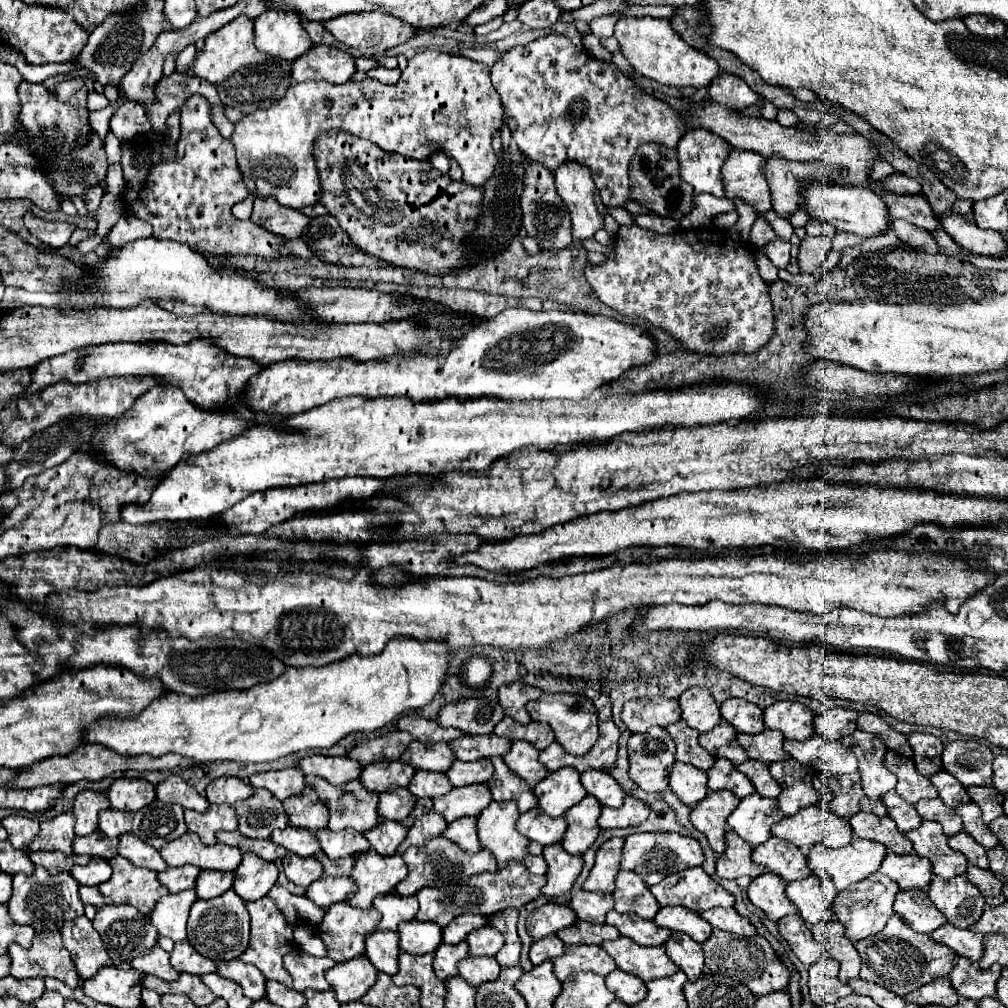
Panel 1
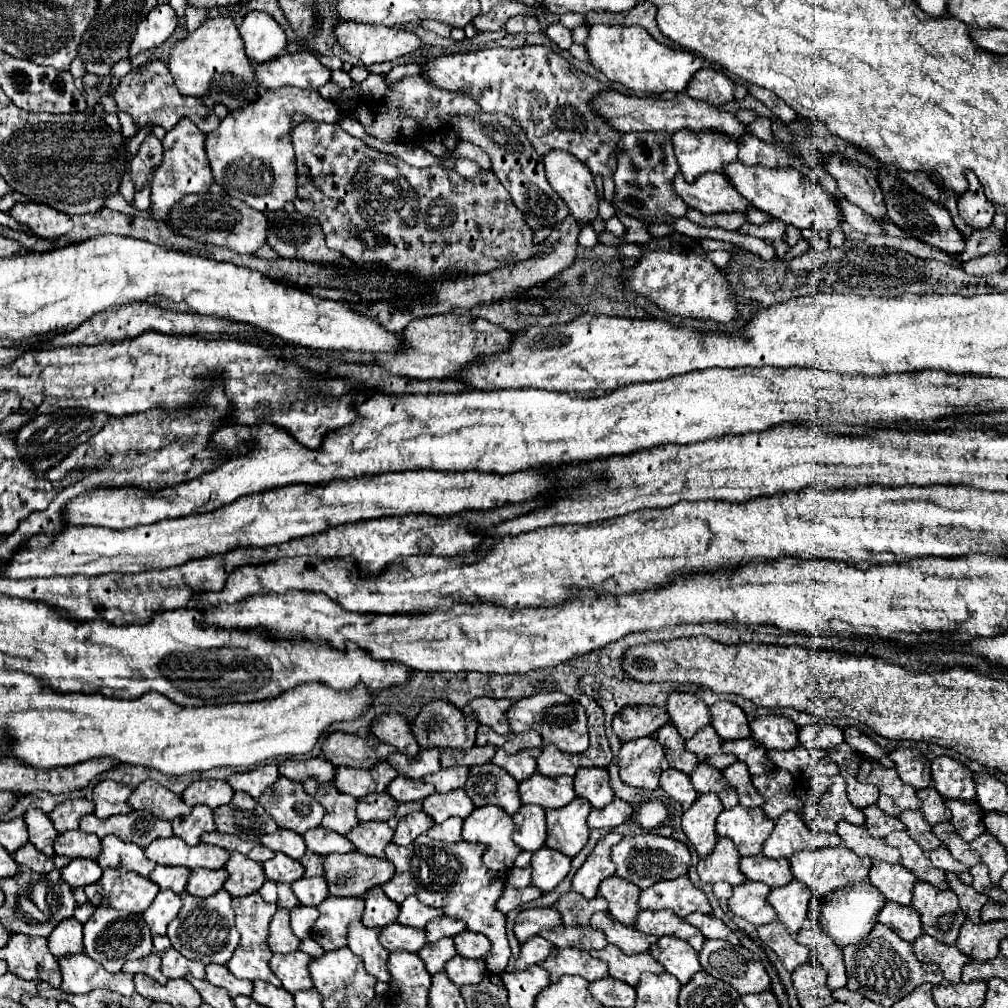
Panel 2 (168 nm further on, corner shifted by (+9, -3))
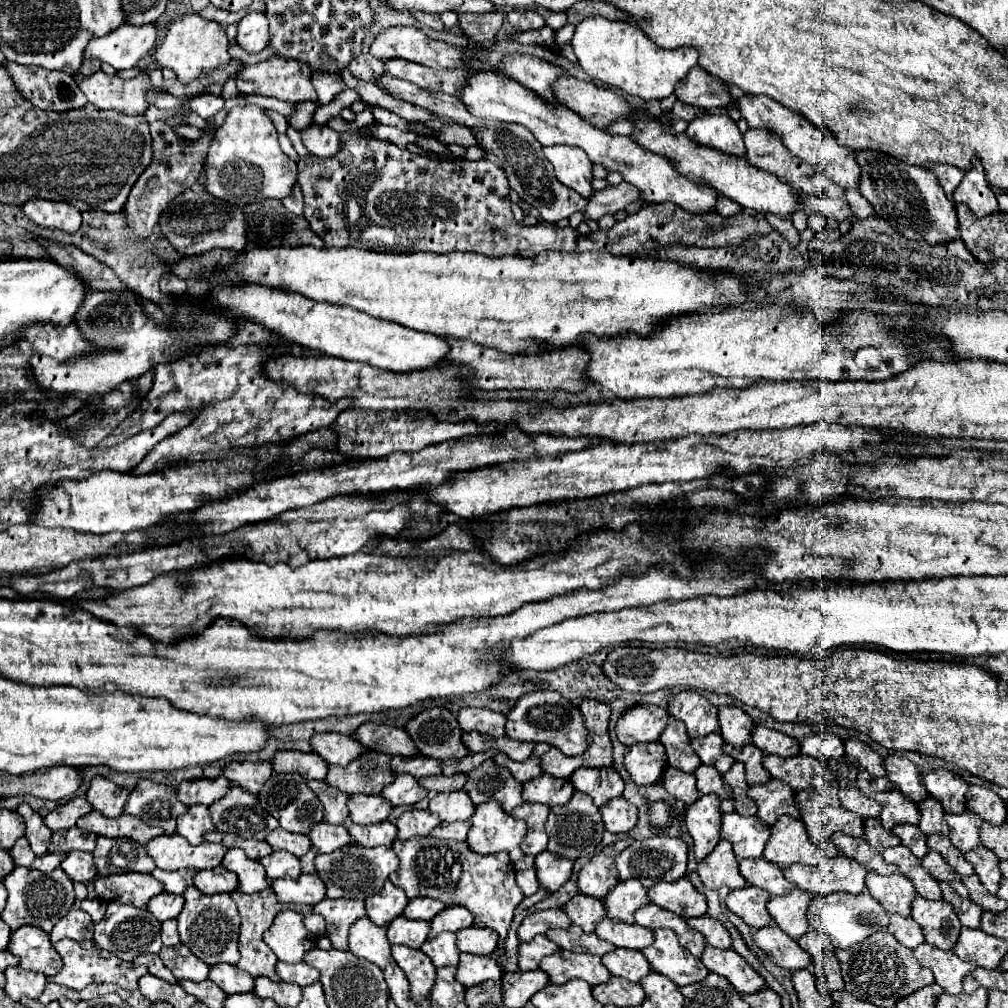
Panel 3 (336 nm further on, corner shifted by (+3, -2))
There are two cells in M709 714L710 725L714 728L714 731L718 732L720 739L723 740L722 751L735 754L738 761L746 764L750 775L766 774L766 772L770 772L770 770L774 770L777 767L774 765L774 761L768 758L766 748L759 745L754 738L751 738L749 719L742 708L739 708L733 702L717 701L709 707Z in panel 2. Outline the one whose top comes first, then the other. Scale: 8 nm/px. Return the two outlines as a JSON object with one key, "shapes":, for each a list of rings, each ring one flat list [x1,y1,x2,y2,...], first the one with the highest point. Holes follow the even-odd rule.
{"shapes":[[[717,701,709,707,710,725,718,732,720,739,737,740,751,737,749,719,736,704,729,701]],[[751,737,723,741,722,751,735,754,738,761,746,764,750,775,766,774,777,767,774,761,768,758,766,748]]]}

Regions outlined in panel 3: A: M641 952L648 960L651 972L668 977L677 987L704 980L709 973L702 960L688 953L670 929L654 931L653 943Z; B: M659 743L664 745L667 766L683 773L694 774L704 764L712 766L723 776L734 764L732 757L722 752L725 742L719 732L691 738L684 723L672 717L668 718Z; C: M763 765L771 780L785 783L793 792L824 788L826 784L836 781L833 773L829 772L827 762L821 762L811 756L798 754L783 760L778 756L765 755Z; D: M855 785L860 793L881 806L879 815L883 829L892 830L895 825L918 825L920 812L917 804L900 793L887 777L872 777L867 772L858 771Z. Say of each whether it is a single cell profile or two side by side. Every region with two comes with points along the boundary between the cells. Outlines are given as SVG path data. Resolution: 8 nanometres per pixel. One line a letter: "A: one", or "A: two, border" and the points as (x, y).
A: one
B: two, border (691, 738), (691, 748), (703, 763)
C: one
D: one

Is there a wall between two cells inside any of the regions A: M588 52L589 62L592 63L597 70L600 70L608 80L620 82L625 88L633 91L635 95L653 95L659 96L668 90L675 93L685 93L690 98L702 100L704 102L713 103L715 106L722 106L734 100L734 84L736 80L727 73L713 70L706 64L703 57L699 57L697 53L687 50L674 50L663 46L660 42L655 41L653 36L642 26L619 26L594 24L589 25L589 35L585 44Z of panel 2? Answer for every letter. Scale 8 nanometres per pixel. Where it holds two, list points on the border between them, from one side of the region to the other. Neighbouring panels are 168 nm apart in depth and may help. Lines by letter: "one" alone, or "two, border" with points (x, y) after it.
A: two, border (706, 65), (691, 78), (684, 90), (685, 92)

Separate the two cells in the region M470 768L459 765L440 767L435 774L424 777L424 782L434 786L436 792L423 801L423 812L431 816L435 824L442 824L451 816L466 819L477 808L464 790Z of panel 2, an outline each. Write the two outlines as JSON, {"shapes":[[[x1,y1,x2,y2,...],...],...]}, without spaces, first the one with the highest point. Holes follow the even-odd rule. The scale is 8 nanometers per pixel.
{"shapes":[[[451,766,451,768,441,768,435,774,427,774,424,782,434,786,436,792,446,793,455,788,462,788,466,785,470,774,470,766]],[[464,787,446,793,435,792,423,801,423,812,431,816,435,824,442,824,451,816,466,819,475,808,477,806,474,806]]]}

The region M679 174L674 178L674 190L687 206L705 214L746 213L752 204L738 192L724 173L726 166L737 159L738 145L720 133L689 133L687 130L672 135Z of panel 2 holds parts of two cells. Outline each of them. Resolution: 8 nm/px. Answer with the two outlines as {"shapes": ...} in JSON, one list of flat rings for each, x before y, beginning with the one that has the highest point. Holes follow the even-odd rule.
{"shapes":[[[687,130,672,135,679,173,691,183,705,172,724,172,737,159,738,145,720,133,689,133]],[[705,172,688,183,683,174,674,178,674,190,687,206,705,214,746,213,752,204,738,192,724,172]]]}

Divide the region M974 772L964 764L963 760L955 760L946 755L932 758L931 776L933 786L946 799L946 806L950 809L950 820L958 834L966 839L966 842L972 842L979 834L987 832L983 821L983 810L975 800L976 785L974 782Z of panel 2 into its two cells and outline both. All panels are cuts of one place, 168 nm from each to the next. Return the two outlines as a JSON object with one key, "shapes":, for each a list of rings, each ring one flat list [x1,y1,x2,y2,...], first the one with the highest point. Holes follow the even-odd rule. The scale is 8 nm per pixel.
{"shapes":[[[946,755,932,758,933,786,945,799,975,800,974,775,962,759,955,760]],[[946,799,946,806,950,809,950,820,958,834,972,842,979,834,987,832,983,821,983,810,977,800]]]}

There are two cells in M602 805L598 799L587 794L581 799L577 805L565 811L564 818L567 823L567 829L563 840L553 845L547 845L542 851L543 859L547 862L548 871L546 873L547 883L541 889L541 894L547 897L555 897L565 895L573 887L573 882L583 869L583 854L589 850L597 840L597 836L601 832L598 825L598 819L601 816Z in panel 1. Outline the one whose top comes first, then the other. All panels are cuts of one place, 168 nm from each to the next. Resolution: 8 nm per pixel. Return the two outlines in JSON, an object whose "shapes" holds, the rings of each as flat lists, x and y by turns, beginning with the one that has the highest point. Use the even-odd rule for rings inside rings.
{"shapes":[[[589,794,565,811,567,829,560,843,567,853,583,856,592,847,601,832,598,825,601,811,602,805,598,799]],[[560,842,544,847,542,856,547,862,548,871,547,883,541,889,541,894,547,897,565,895,583,869,583,857,567,853]]]}

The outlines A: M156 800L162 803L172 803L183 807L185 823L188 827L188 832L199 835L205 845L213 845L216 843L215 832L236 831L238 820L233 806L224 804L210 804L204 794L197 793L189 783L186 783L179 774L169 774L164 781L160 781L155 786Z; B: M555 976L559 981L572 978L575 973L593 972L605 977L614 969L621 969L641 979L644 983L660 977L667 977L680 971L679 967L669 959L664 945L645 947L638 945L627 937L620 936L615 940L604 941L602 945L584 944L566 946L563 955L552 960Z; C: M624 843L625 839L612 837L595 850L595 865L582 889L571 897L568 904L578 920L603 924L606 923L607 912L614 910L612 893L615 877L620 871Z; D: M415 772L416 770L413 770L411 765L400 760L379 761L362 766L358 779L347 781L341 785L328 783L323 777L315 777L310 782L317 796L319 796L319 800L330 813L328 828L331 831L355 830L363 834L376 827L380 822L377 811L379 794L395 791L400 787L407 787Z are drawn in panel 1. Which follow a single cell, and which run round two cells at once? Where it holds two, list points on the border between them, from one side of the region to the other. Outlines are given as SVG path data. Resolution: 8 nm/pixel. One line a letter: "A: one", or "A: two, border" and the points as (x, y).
A: two, border (209, 803), (204, 811), (184, 810)
B: two, border (602, 945), (602, 948), (618, 968)
C: two, border (582, 889), (597, 892), (611, 894)
D: two, border (357, 779), (369, 790), (373, 790), (378, 794)

